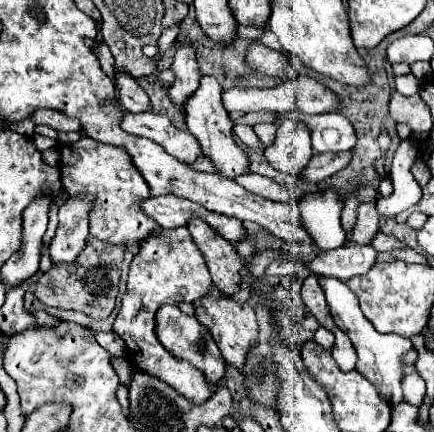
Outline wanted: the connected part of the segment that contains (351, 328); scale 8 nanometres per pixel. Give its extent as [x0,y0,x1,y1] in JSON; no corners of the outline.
[317,276,413,404]

